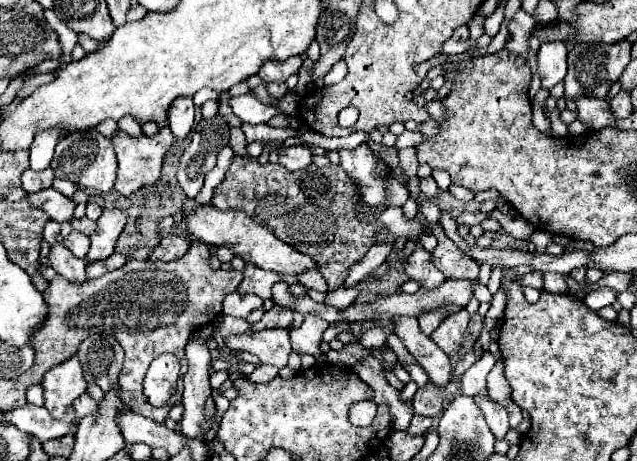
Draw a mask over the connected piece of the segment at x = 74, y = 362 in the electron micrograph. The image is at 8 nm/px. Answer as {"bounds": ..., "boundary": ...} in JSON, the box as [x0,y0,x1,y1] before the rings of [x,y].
{"bounds":[41,356,87,418],"boundary":[[[73,356],[47,370],[41,386],[45,396],[45,408],[49,410],[49,414],[53,418],[63,416],[63,412],[73,404],[73,400],[79,398],[87,388],[79,358]]]}

